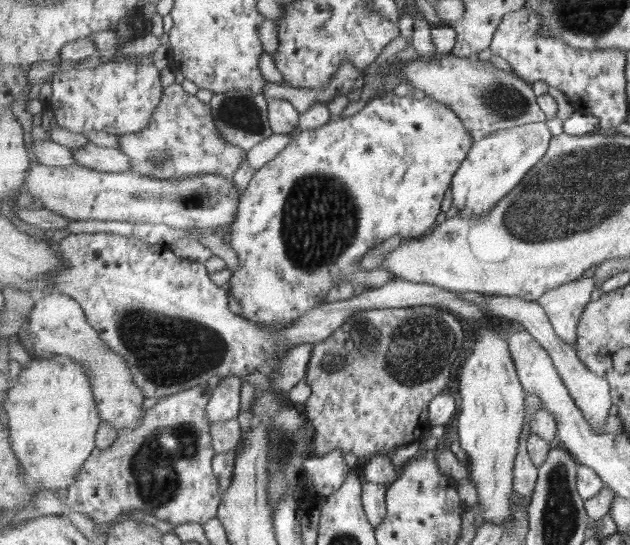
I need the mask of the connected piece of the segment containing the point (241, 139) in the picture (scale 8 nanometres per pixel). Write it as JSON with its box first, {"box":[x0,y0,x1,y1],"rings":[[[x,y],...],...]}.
{"box":[211,90,274,153],"rings":[[[230,90],[223,94],[216,94],[211,101],[214,119],[218,126],[219,134],[223,140],[232,145],[243,148],[247,153],[256,144],[274,135],[270,125],[269,98],[252,90]]]}

